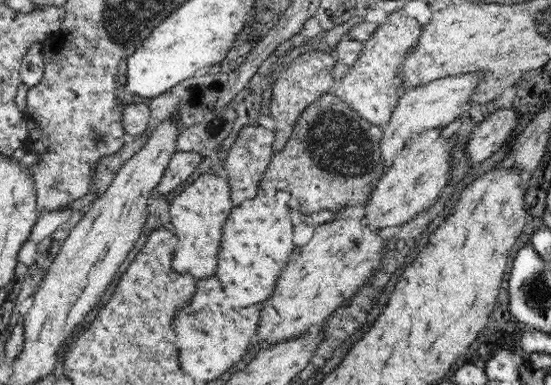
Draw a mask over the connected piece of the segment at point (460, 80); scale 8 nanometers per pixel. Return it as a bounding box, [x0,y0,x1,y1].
[381,73,484,162]

